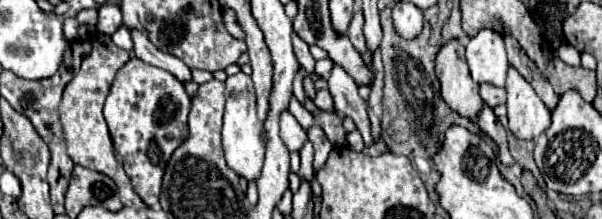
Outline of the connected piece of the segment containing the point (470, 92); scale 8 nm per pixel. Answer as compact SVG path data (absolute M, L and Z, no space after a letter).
M457 39L447 41L435 59L435 73L441 81L441 97L459 115L475 119L479 105L479 85L471 79L469 67L465 63L465 47Z

